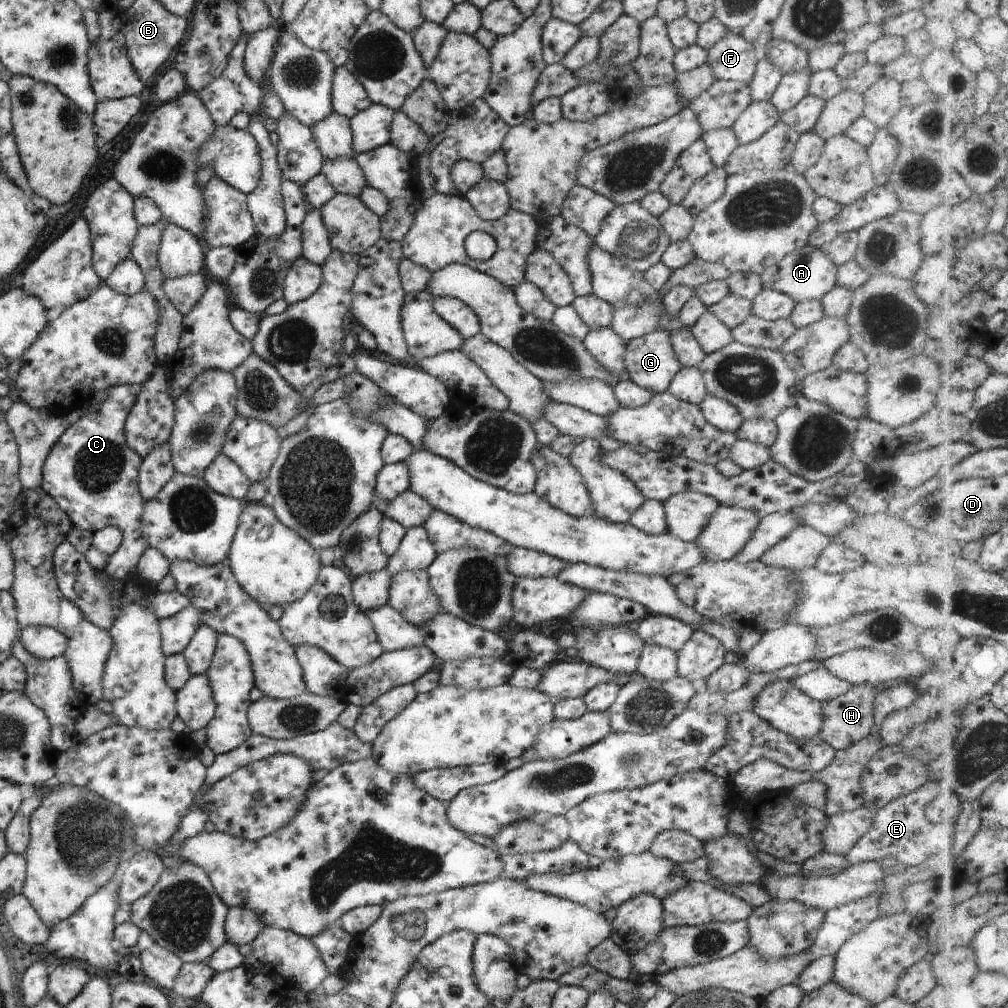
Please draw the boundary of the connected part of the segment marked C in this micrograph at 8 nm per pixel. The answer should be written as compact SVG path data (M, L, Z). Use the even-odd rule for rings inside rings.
M117 385L107 389L106 399L98 405L91 405L82 415L52 444L42 464L42 480L39 488L48 494L53 502L67 515L73 527L80 531L92 532L105 527L115 527L121 531L119 548L109 556L102 568L114 579L123 580L137 573L139 557L148 547L142 531L142 512L145 504L137 488L138 468L142 459L132 451L124 437L124 422L134 401L136 387Z

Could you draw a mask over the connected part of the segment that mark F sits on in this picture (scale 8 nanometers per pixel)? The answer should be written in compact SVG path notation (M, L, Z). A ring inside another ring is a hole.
M727 31L706 52L706 65L714 79L750 83L756 67L754 48L739 35Z

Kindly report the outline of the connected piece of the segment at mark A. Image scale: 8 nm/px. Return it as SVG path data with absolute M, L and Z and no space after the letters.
M805 245L786 254L770 267L764 268L758 277L762 289L777 291L789 296L795 303L818 301L836 286L835 279L838 267L835 266L820 249Z

